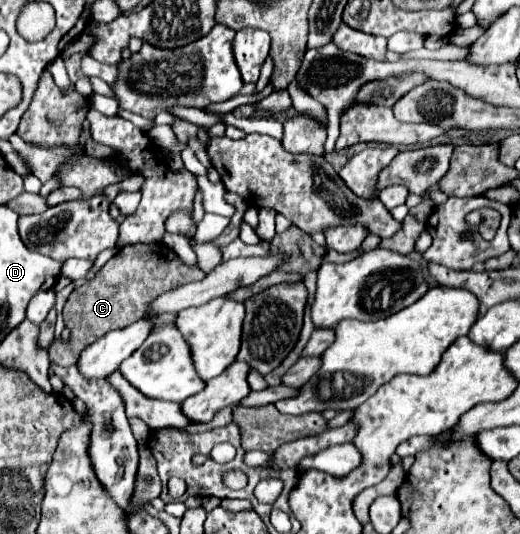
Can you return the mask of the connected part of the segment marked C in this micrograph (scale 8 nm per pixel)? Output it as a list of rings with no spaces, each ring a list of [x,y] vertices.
[[[137,243],[123,247],[93,281],[77,287],[67,299],[63,317],[65,327],[71,329],[71,343],[55,339],[49,347],[49,359],[61,367],[77,365],[79,355],[87,345],[111,329],[121,329],[123,325],[127,327],[135,319],[141,319],[147,313],[151,301],[155,301],[159,295],[179,285],[201,281],[203,277],[205,273],[197,265],[185,265],[177,253],[161,243]]]

